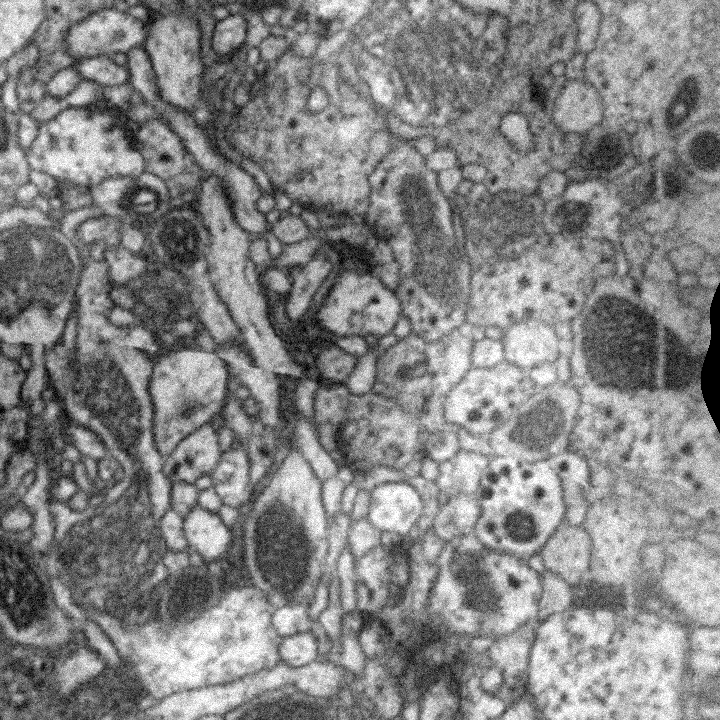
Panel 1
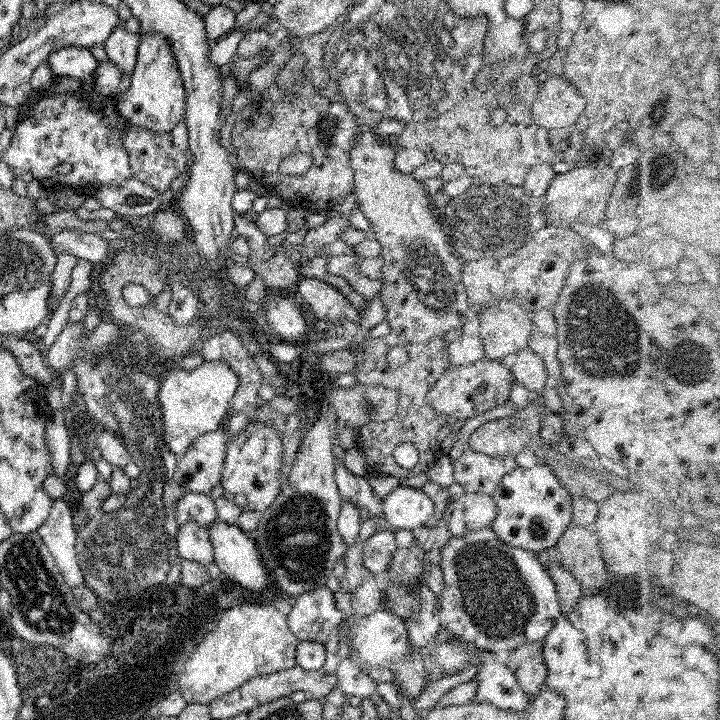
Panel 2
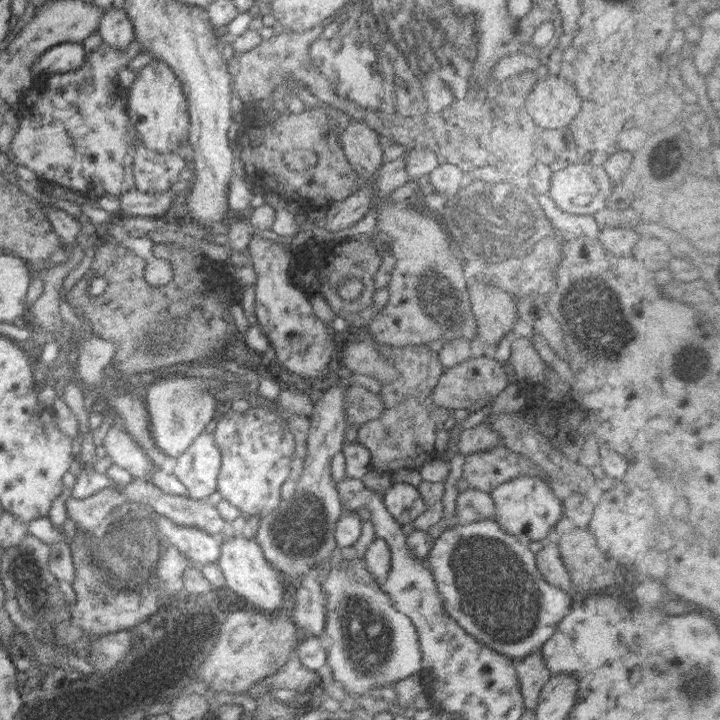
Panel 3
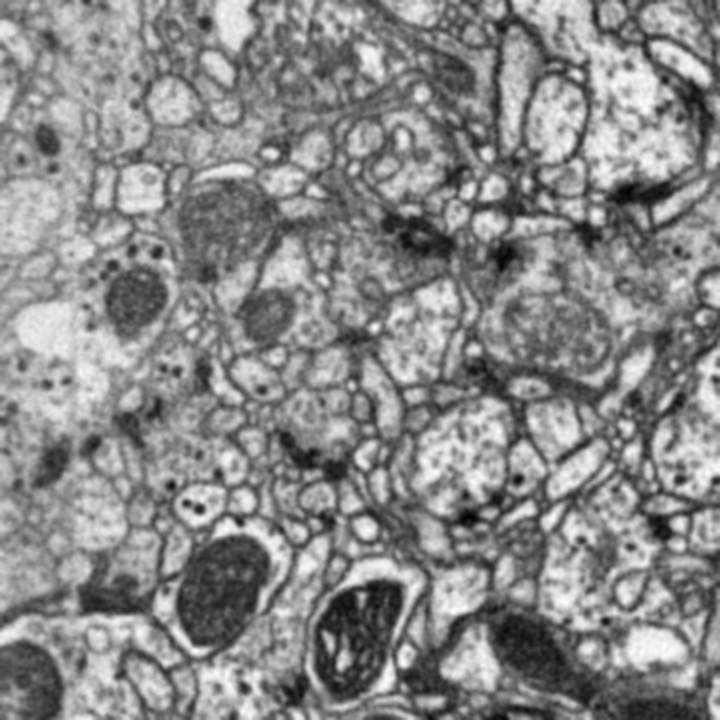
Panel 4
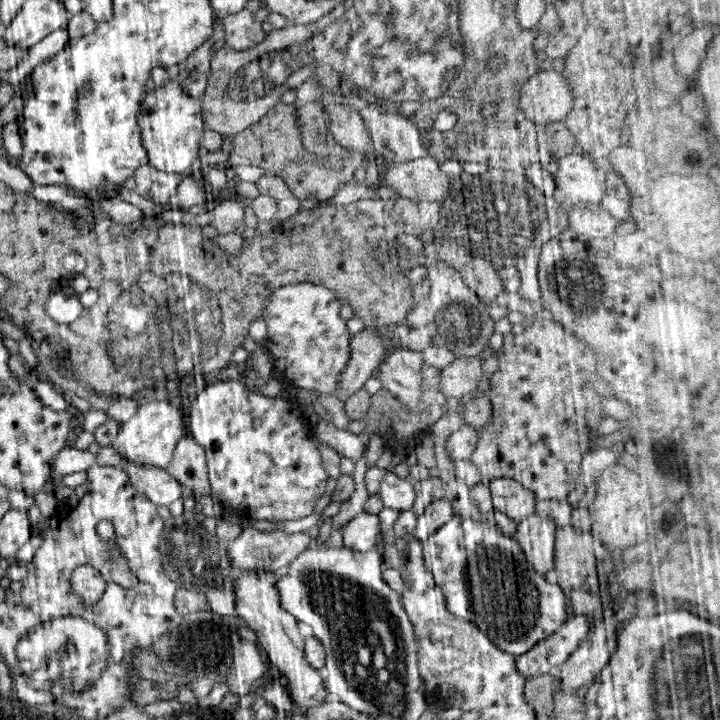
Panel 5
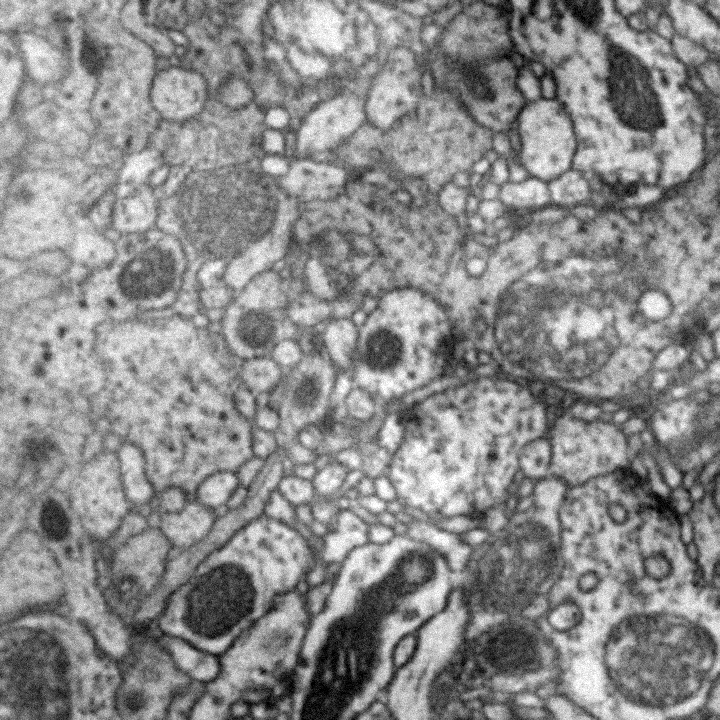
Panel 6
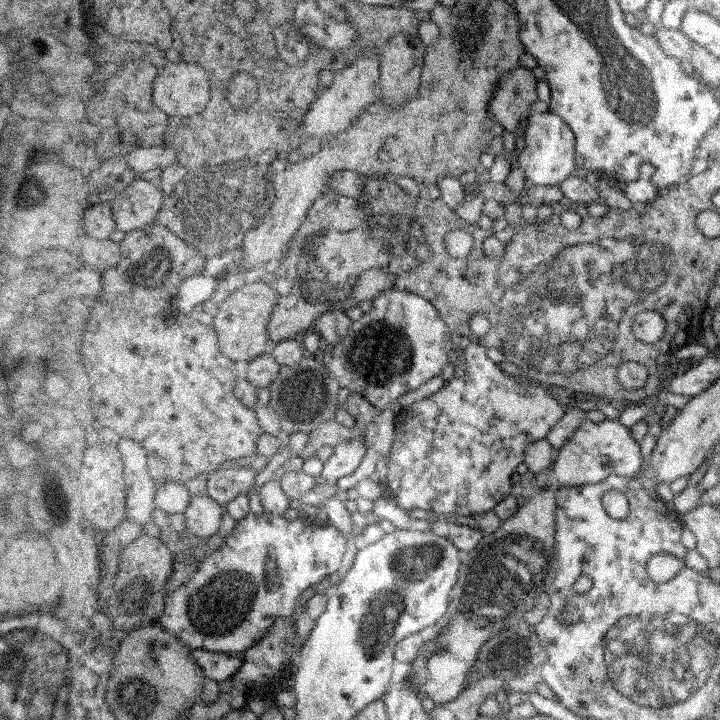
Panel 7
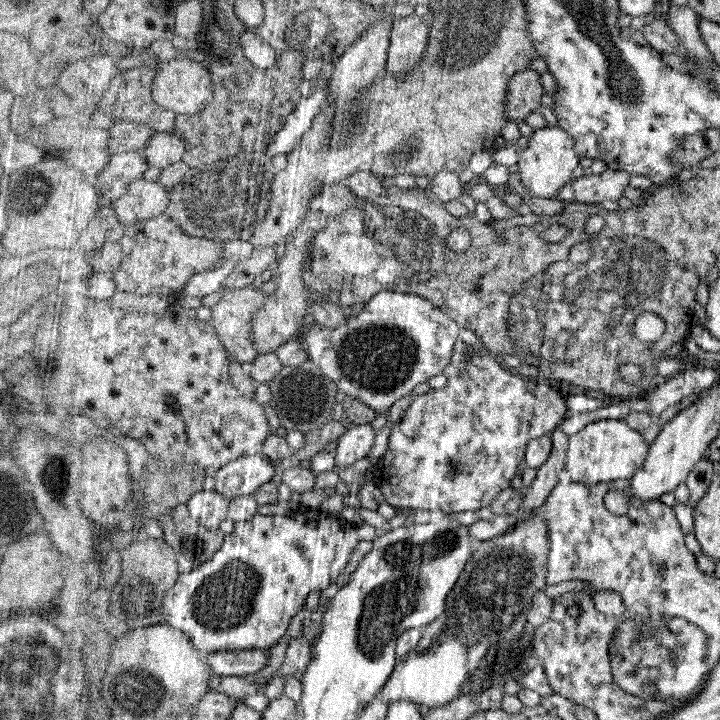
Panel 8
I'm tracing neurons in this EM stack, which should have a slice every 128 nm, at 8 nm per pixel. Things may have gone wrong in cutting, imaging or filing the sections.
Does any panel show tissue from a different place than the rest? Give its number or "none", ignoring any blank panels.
none

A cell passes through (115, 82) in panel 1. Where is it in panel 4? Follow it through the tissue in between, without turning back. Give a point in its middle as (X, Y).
(668, 54)

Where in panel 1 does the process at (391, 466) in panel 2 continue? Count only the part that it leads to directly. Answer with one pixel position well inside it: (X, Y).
(388, 422)

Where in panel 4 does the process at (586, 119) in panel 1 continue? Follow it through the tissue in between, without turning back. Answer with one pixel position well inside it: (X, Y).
(172, 100)

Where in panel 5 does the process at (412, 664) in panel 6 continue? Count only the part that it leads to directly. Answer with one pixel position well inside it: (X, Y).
(280, 638)

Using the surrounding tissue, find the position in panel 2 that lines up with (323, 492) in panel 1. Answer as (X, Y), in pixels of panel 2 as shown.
(339, 496)

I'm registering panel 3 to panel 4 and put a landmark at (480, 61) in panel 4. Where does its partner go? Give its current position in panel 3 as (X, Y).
(239, 61)

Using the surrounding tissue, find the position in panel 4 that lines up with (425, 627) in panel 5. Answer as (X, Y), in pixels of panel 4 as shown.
(294, 627)

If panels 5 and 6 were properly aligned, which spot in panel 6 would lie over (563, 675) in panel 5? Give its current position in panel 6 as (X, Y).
(156, 675)

